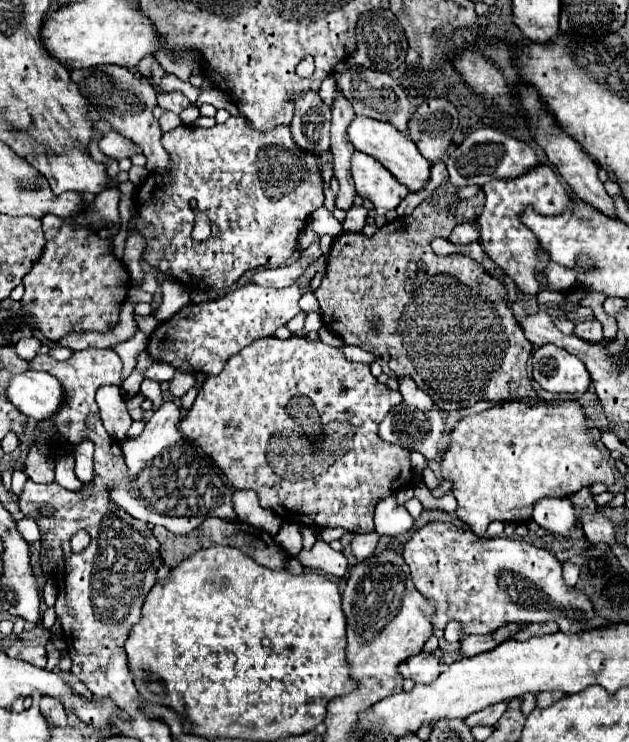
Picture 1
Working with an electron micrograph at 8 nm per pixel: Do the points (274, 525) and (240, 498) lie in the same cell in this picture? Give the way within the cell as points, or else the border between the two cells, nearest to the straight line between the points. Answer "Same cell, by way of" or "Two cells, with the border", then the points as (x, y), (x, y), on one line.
Same cell, by way of (257, 513)

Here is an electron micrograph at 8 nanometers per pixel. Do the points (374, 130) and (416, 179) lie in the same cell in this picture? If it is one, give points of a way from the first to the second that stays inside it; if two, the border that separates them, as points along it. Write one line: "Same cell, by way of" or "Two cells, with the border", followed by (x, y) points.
Same cell, by way of (392, 151)

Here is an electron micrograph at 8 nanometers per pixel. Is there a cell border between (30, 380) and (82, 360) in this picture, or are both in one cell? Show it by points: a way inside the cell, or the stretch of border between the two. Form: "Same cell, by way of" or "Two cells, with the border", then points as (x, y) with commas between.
Two cells, with the border (30, 370), (50, 373), (62, 385), (62, 400), (58, 409), (54, 410), (53, 415), (46, 416), (46, 419), (37, 421)

